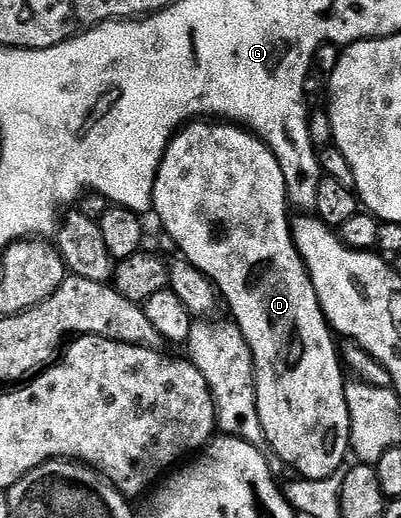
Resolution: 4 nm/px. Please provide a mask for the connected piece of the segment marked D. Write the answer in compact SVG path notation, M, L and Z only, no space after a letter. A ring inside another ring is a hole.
M195 120L182 127L175 133L173 140L168 144L166 155L158 169L158 175L154 181L154 208L153 213L158 214L166 234L182 249L181 257L190 262L202 274L206 275L217 289L223 303L230 305L233 321L242 330L246 337L248 348L254 357L254 387L258 397L258 411L260 412L260 424L266 433L266 441L286 462L295 475L304 478L327 478L339 473L343 469L342 461L351 453L350 447L350 418L348 404L345 402L345 390L347 379L344 375L344 363L340 357L340 346L332 333L330 324L322 314L322 305L318 302L316 288L310 279L310 273L306 270L304 260L300 252L294 246L294 232L291 223L286 222L286 210L288 202L274 190L262 190L262 170L258 167L258 146L260 139L257 134L238 124L231 124L226 120Z

